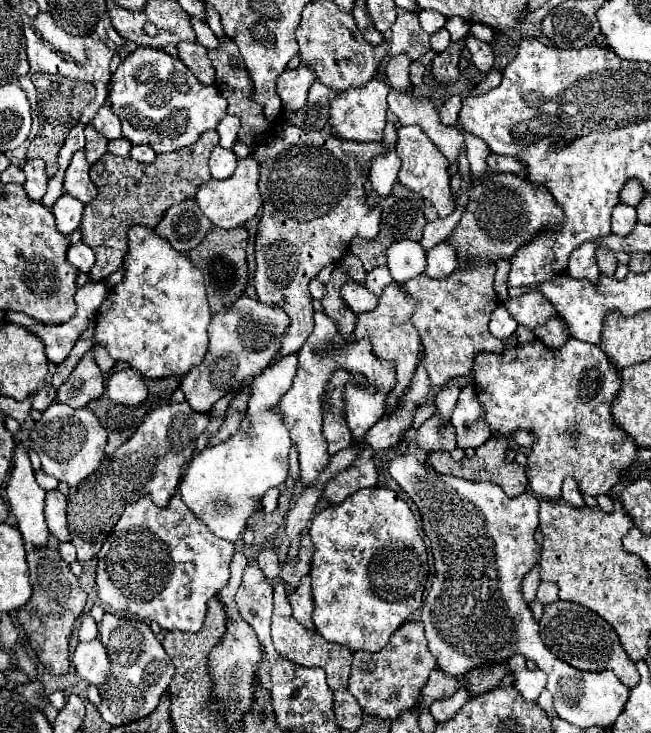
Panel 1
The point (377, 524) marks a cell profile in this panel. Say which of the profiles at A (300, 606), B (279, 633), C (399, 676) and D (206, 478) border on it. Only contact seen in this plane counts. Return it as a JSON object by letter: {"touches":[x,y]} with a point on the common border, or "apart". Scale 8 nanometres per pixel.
{"A":{"touches":[313,604]},"B":{"touches":[335,642]},"C":{"touches":[385,644]},"D":"apart"}

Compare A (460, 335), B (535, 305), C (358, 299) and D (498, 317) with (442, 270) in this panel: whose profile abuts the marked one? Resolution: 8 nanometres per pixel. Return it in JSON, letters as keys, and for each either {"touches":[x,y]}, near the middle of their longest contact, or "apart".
{"A":{"touches":[439,279]},"B":"apart","C":"apart","D":"apart"}

